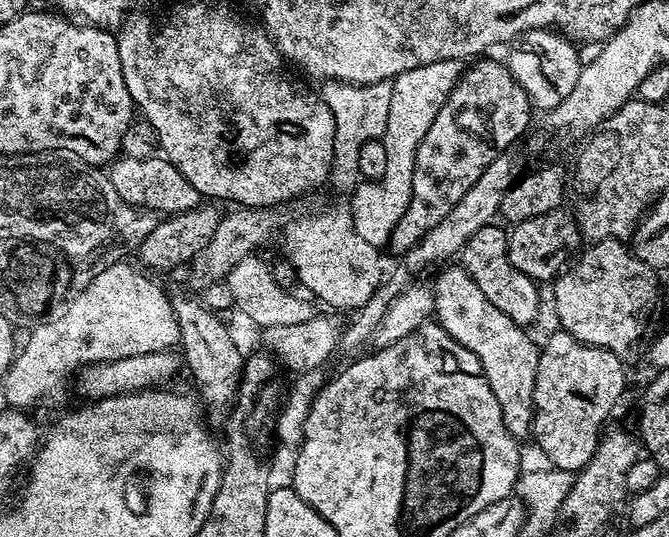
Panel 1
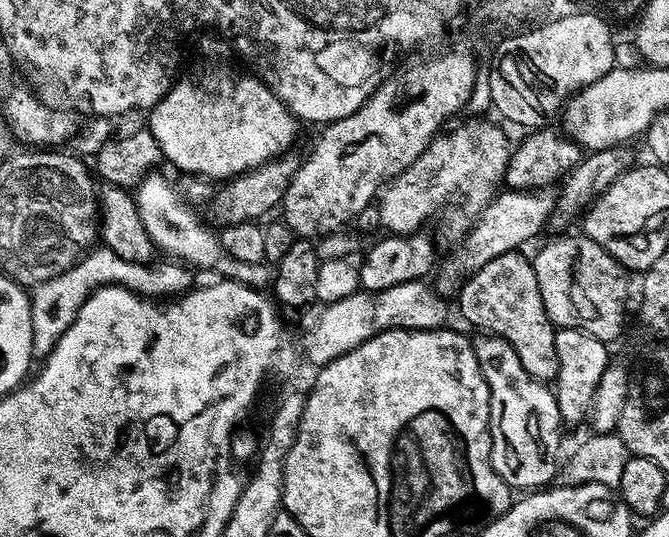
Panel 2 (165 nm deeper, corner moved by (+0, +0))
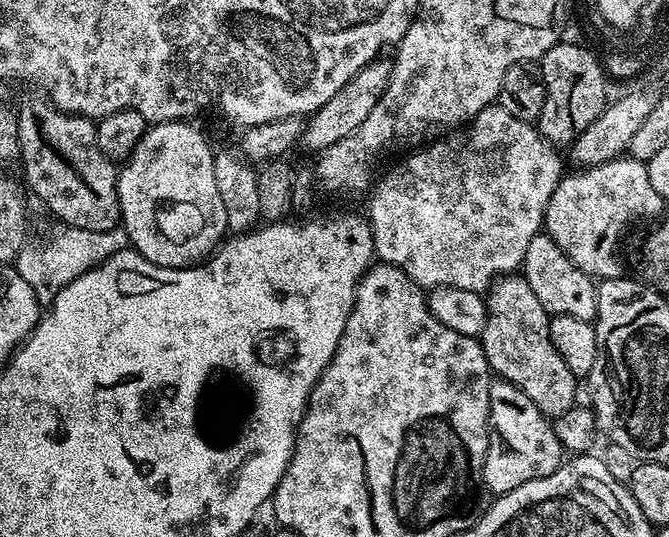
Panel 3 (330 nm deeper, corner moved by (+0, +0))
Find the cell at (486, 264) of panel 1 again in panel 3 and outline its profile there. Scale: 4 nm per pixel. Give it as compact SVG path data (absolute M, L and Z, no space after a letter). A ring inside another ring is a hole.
M509 274L493 280L486 303L488 316L478 339L489 369L499 379L524 391L544 416L555 418L565 414L577 403L578 378L570 366L562 362L562 354L554 350L550 342L549 314L542 302L538 302L534 290L530 290L523 275Z

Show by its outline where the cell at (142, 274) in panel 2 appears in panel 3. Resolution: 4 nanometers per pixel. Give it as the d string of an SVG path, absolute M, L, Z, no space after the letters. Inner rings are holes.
M55 225L53 231L46 230L40 238L39 246L25 245L14 264L21 278L34 290L41 307L48 308L57 294L74 278L86 270L129 247L127 232L122 226L106 231L82 230L68 225Z

